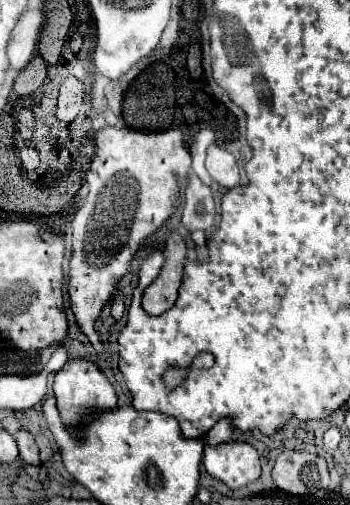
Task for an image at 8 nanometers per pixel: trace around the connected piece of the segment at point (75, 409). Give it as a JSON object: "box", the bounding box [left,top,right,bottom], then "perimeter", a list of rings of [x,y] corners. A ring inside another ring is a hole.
{"box":[55,359,117,425],"perimeter":[[[69,359],[57,373],[55,373],[55,399],[61,411],[61,419],[65,425],[79,425],[89,413],[103,411],[117,405],[117,395],[109,379],[103,375],[103,371],[87,361],[87,359]]]}

